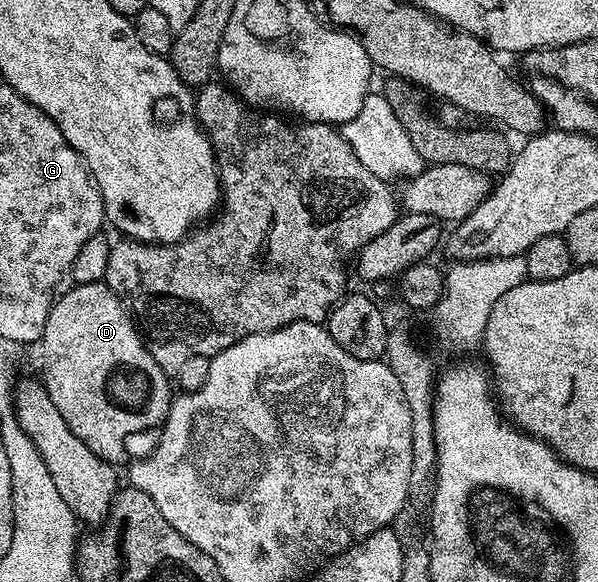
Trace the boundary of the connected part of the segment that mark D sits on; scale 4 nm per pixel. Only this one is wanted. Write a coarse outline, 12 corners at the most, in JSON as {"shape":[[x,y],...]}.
{"shape":[[102,281],[45,320],[41,381],[102,462],[162,427],[172,379]]}

